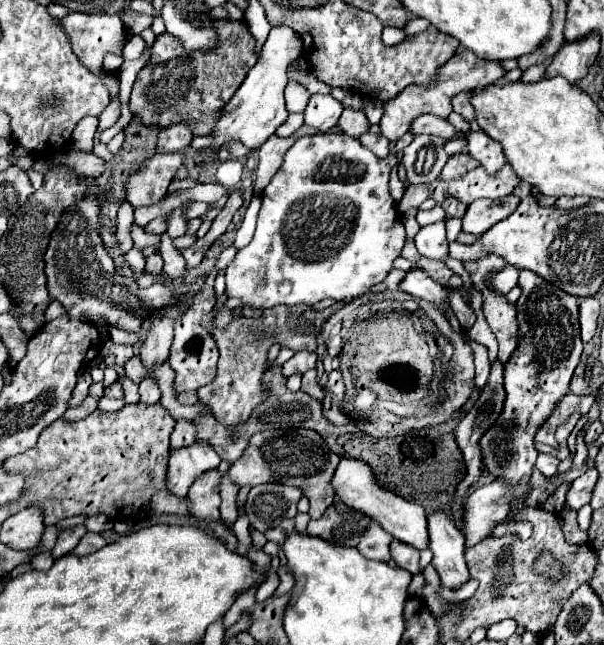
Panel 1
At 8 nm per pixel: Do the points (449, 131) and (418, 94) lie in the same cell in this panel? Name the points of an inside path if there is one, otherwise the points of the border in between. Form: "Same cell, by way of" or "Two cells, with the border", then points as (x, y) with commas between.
Two cells, with the border (410, 132), (413, 122), (417, 120), (418, 117), (424, 116), (425, 114), (435, 115), (447, 119)

